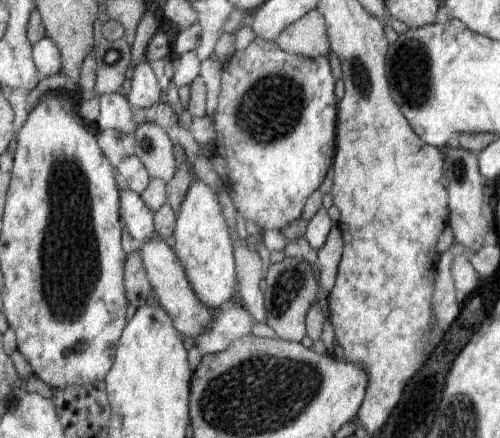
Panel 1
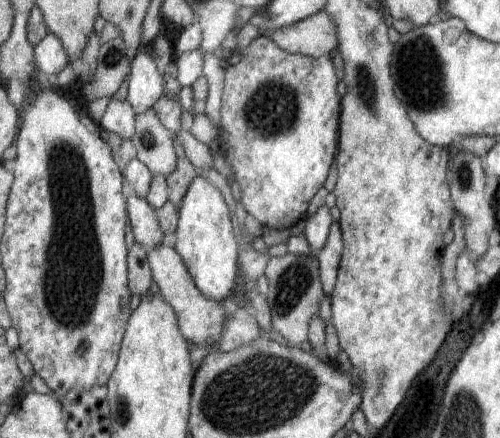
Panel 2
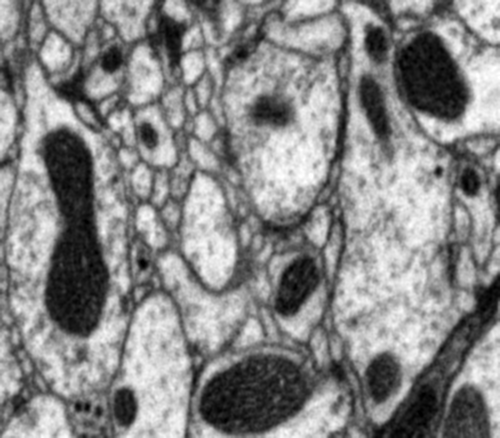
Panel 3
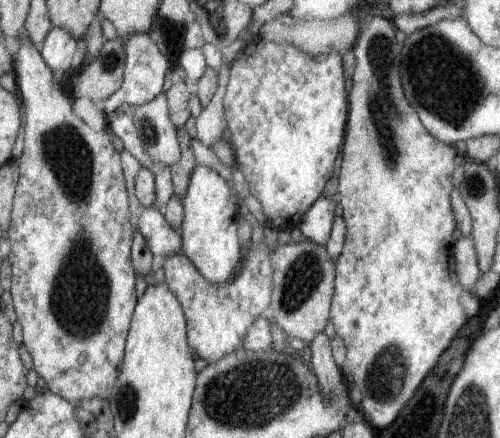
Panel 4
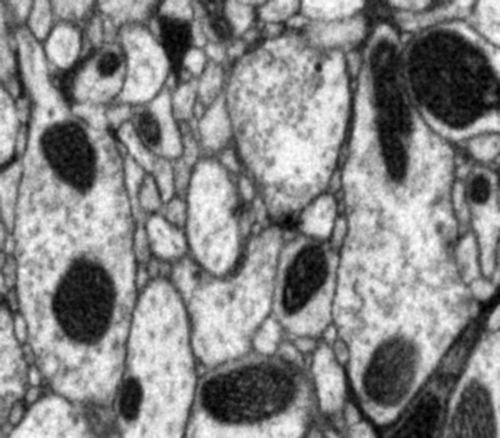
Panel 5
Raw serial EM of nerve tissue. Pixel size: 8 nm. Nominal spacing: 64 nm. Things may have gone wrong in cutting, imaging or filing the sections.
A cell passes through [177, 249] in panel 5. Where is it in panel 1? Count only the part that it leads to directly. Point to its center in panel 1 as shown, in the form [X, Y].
[139, 220]

